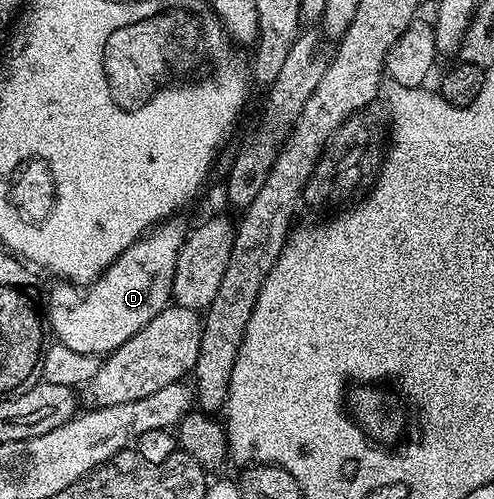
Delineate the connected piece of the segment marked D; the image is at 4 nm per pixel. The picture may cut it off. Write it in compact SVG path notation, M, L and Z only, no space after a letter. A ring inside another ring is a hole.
M165 219L159 225L152 226L143 237L138 238L130 247L126 247L126 251L122 251L122 255L118 255L118 259L114 259L114 263L110 263L87 288L83 289L72 283L56 283L60 285L52 289L52 298L48 301L52 310L46 313L46 317L50 322L51 332L52 329L56 332L55 340L59 344L70 347L70 351L107 355L114 352L122 343L126 343L126 339L133 337L142 327L146 327L146 323L150 323L154 315L168 308L180 248L184 246L184 238L190 232L189 226L186 227L176 220Z

